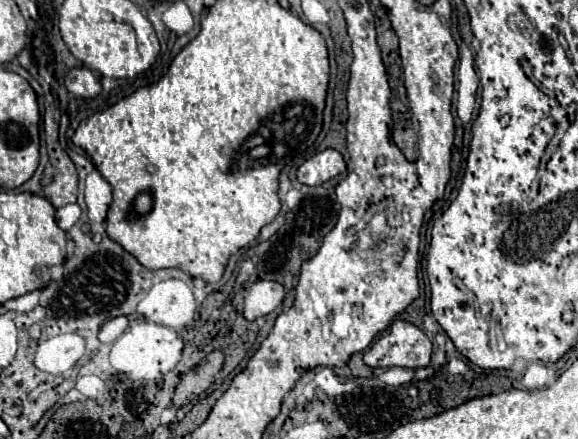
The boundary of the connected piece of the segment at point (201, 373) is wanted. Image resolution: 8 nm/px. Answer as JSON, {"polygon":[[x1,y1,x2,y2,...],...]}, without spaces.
{"polygon":[[212,351,198,363,198,367,194,367,186,375,182,375,182,381,176,387,172,405,176,409,180,409,186,403,190,403,194,397,202,395,214,383,218,371,222,369,222,363,224,363,224,355,220,351]]}

